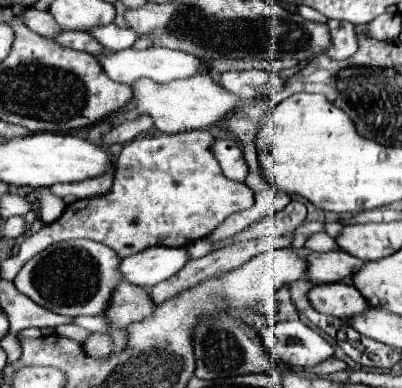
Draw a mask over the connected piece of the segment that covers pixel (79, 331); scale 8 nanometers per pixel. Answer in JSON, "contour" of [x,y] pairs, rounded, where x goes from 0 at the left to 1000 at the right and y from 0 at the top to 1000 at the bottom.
{"contour":[[[182,835],[142,840],[137,856],[142,856],[147,866],[167,866],[167,871],[177,871],[177,876],[187,876],[187,881],[201,881],[201,887],[216,876],[216,861],[221,861],[221,851],[206,851],[206,845],[182,840]]]}

